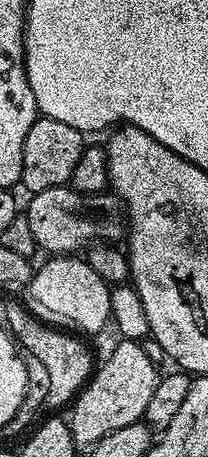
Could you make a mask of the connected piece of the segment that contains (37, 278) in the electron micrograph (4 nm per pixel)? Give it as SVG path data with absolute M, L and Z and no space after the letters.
M51 255L43 266L36 268L31 282L21 294L22 304L39 321L76 335L99 333L111 321L111 291L97 271L79 255Z

